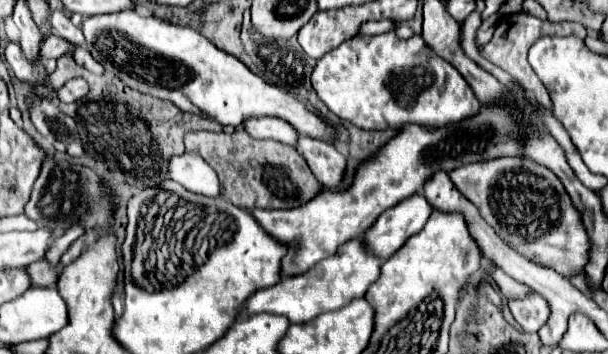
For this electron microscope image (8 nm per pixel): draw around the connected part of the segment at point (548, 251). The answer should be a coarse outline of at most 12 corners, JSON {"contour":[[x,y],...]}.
{"contour":[[527,158],[449,172],[519,254],[583,274],[589,238],[559,178]]}

